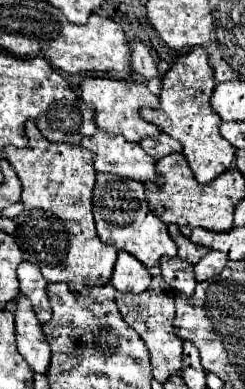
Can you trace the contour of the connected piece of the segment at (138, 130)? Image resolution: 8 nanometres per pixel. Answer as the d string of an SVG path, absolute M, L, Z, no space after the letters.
M85 77L83 83L81 83L81 99L87 105L95 107L97 125L107 135L121 135L129 143L139 143L145 137L153 137L155 139L157 135L161 135L159 127L143 121L141 115L139 115L139 111L143 107L151 107L151 109L159 107L159 97L149 93L149 89L143 83L117 81L117 79L105 79L105 77Z

